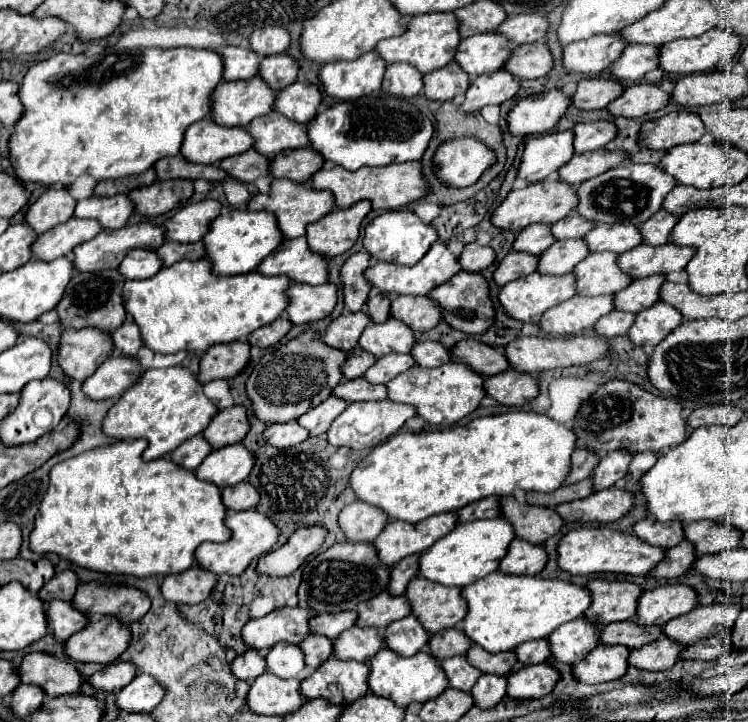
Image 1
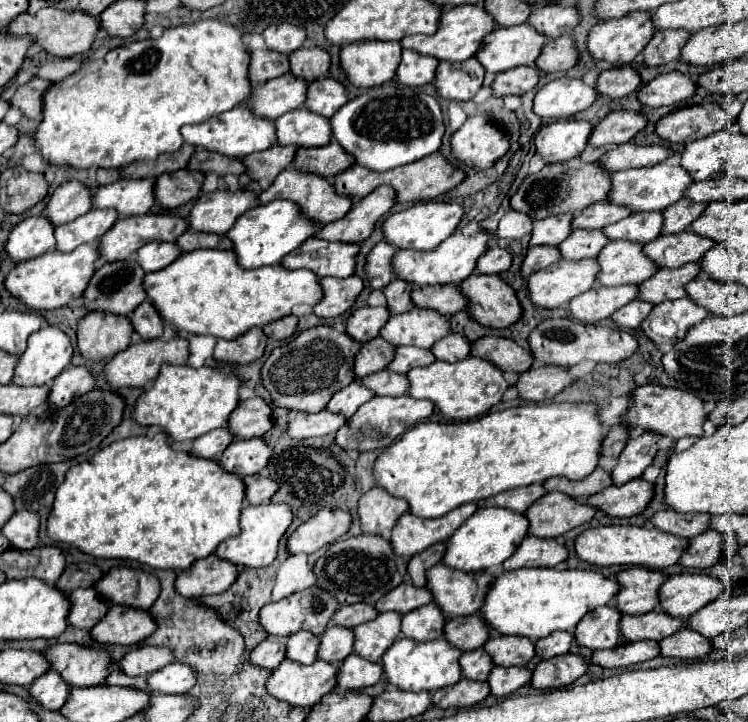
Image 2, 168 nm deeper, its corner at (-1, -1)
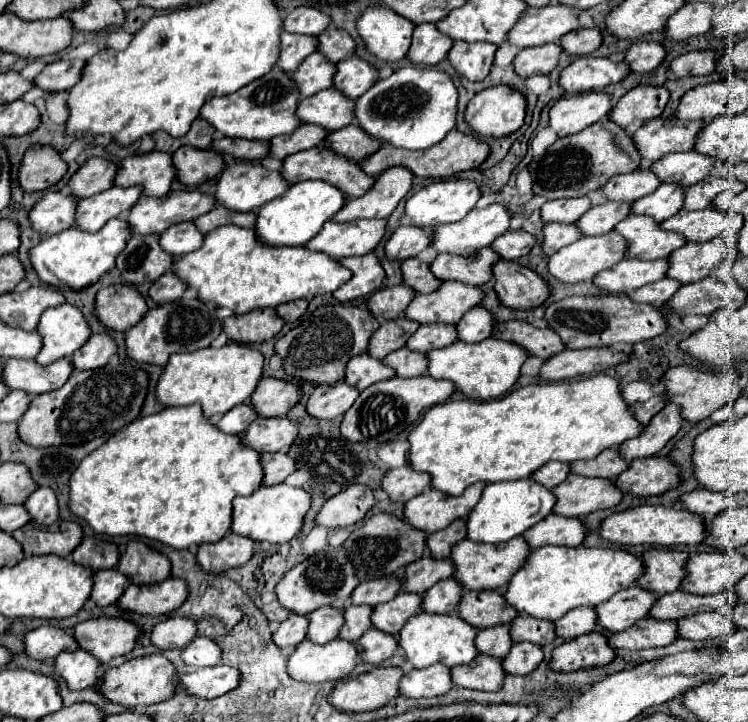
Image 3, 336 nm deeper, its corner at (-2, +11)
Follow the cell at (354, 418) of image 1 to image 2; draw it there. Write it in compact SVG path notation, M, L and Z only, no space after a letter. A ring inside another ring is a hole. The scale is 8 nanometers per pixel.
M408 394L404 396L374 396L358 412L348 418L348 422L336 432L336 444L344 450L384 450L388 448L398 436L402 436L406 430L410 430L420 420L428 418L434 412L434 402L430 400L418 400Z

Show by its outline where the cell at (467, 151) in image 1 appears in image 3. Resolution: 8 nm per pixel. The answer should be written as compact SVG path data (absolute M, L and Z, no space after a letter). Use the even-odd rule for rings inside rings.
M493 86L471 98L465 122L479 138L505 138L519 130L525 116L525 98L509 86Z

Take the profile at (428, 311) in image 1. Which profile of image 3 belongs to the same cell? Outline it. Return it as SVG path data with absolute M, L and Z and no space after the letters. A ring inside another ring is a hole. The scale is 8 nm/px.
M489 246L479 250L471 258L439 254L431 264L431 272L441 282L461 280L461 284L483 286L491 280L491 266L497 260L499 260L499 256L495 256L495 252Z

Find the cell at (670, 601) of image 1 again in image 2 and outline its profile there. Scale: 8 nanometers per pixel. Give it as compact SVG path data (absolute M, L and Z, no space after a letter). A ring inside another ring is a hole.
M676 574L660 588L660 606L670 616L686 620L724 592L724 584L708 574Z

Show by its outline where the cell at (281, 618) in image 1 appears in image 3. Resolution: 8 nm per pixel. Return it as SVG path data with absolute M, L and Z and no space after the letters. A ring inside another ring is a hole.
M327 546L323 552L307 558L305 562L297 564L295 568L291 568L287 572L287 576L277 584L275 594L277 594L279 604L283 604L283 608L287 608L293 614L305 616L321 606L343 608L357 584L359 584L359 580L353 572L353 566L351 566L345 550L341 546L339 548Z

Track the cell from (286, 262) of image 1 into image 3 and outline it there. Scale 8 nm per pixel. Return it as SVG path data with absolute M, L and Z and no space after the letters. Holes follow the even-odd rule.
M355 220L355 222L327 222L323 230L313 236L305 248L323 252L333 260L369 254L383 238L387 220Z

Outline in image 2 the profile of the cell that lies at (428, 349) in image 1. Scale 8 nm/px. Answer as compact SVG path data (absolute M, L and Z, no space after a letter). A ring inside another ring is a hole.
M452 332L450 336L438 340L438 344L434 344L432 352L438 360L458 362L458 360L464 360L470 356L470 348L472 348L472 342L464 334Z

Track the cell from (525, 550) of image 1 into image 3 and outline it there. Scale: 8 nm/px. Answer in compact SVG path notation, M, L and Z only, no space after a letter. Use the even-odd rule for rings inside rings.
M549 514L543 522L523 532L523 538L531 550L541 546L579 546L585 538L585 526L579 518Z

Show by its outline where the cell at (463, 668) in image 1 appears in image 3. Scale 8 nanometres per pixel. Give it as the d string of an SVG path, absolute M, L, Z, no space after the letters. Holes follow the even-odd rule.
M493 626L487 630L481 630L475 638L475 648L481 654L503 658L511 650L511 636L509 626Z

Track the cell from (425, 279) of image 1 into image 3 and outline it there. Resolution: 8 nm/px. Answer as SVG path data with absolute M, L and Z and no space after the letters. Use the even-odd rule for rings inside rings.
M491 204L487 208L481 210L471 210L463 220L455 222L455 224L441 224L439 228L433 228L433 242L431 246L439 252L439 254L453 254L453 256L475 256L481 248L489 246L497 236L505 234L509 230L509 210L501 204Z

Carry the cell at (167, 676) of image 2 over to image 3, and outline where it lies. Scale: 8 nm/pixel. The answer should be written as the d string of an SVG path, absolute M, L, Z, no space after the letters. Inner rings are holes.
M197 636L187 648L181 650L181 660L187 666L195 666L195 668L217 666L219 656L221 656L219 646L211 638L205 638L205 636Z

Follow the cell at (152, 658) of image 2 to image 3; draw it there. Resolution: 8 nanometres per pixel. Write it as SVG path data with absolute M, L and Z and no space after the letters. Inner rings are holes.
M167 618L151 632L151 646L159 650L185 648L197 636L197 624L189 618Z

